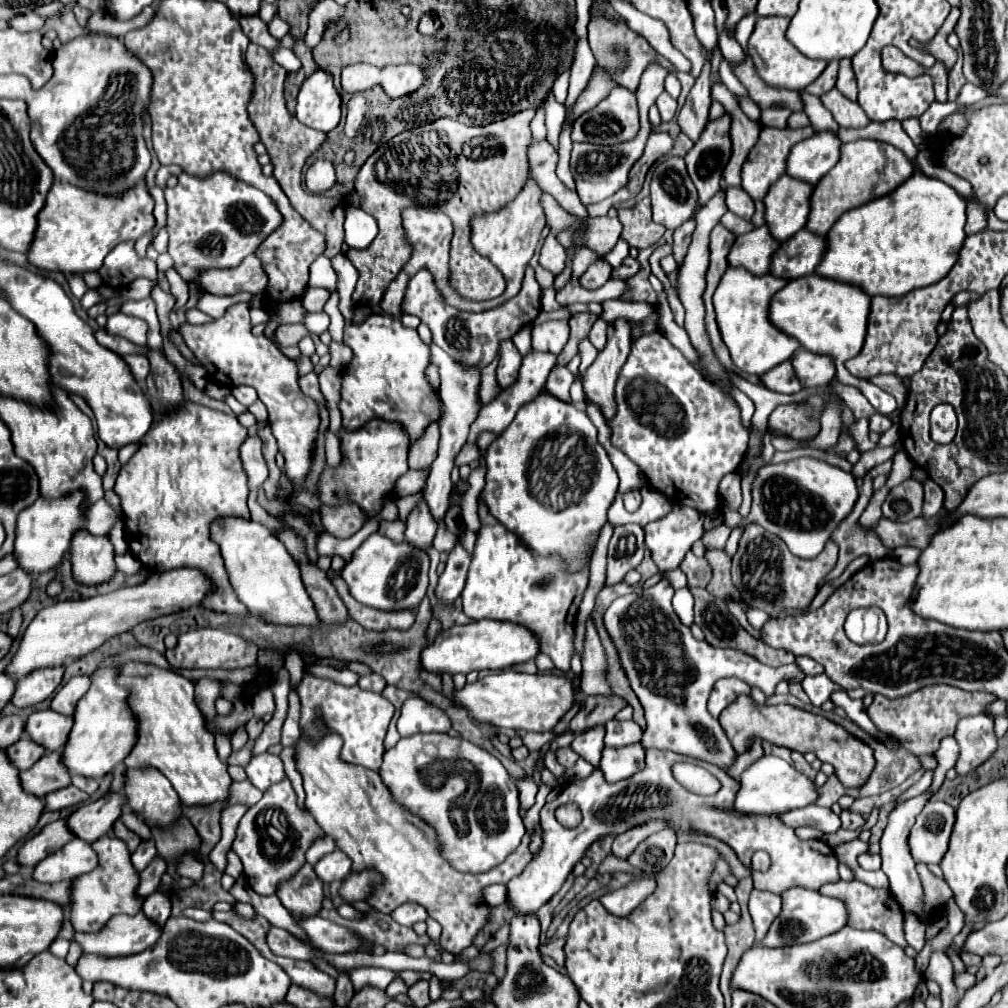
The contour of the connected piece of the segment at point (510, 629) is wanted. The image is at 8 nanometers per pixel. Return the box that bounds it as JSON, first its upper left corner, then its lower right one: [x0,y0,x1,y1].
[421,621,539,673]

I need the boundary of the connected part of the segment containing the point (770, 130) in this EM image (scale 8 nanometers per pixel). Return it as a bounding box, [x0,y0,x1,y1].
[743,127,815,199]

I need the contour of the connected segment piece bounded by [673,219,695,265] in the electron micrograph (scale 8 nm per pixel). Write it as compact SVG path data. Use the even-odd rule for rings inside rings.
M687 221L683 223L677 231L675 231L675 239L673 239L673 257L679 265L683 265L683 259L687 255L687 247L691 243L691 235L695 231L695 221Z

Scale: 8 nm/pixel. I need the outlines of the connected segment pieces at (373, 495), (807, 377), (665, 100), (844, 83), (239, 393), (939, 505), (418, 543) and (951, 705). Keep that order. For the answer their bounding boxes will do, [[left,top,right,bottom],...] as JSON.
[[319,419,409,517],[793,349,835,387],[657,91,677,123],[837,59,857,101],[233,385,257,407],[923,479,943,517],[405,499,437,549],[867,685,995,755]]

